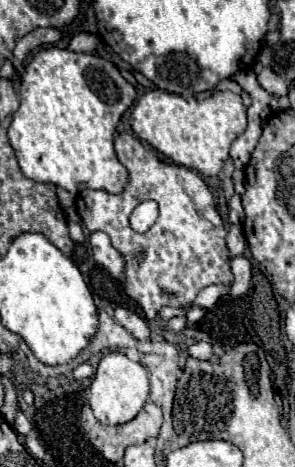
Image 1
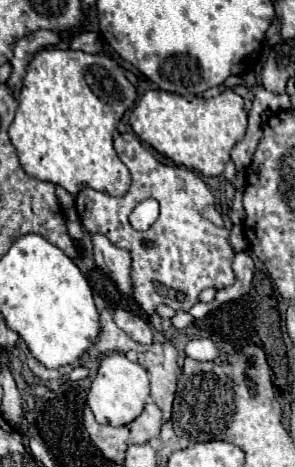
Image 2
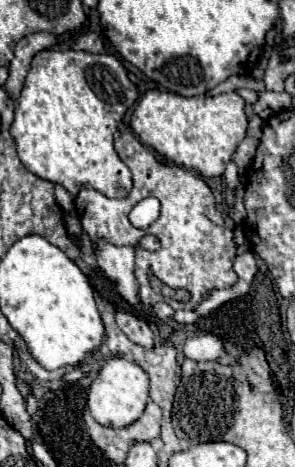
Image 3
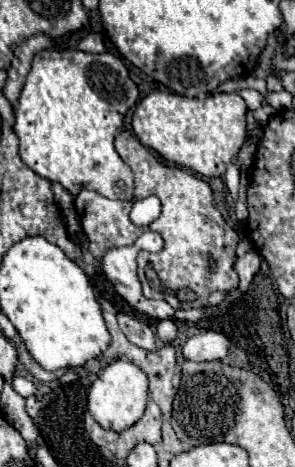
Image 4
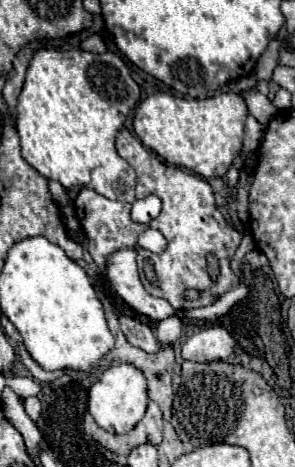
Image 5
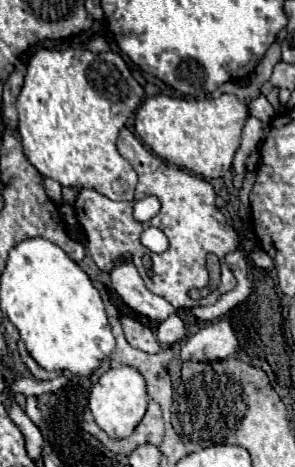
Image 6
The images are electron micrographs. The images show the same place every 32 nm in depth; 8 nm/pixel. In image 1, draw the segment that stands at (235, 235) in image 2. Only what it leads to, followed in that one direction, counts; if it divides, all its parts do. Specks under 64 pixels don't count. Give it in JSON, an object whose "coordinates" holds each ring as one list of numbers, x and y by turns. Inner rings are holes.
{"coordinates":[[240,224,230,226,228,236,226,236,226,246,228,246,228,254,230,254,230,258,236,258,236,256,244,254,246,238,244,238,244,232,242,232,242,226,240,226]]}

